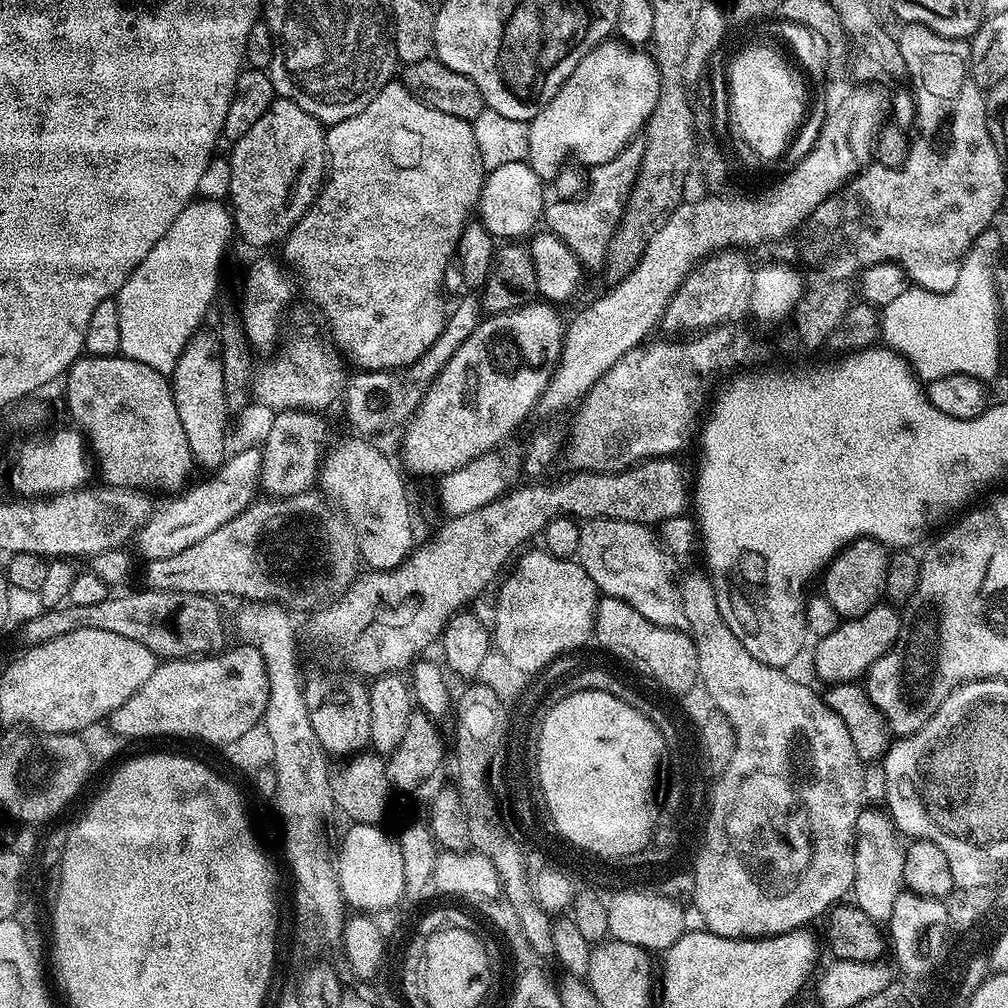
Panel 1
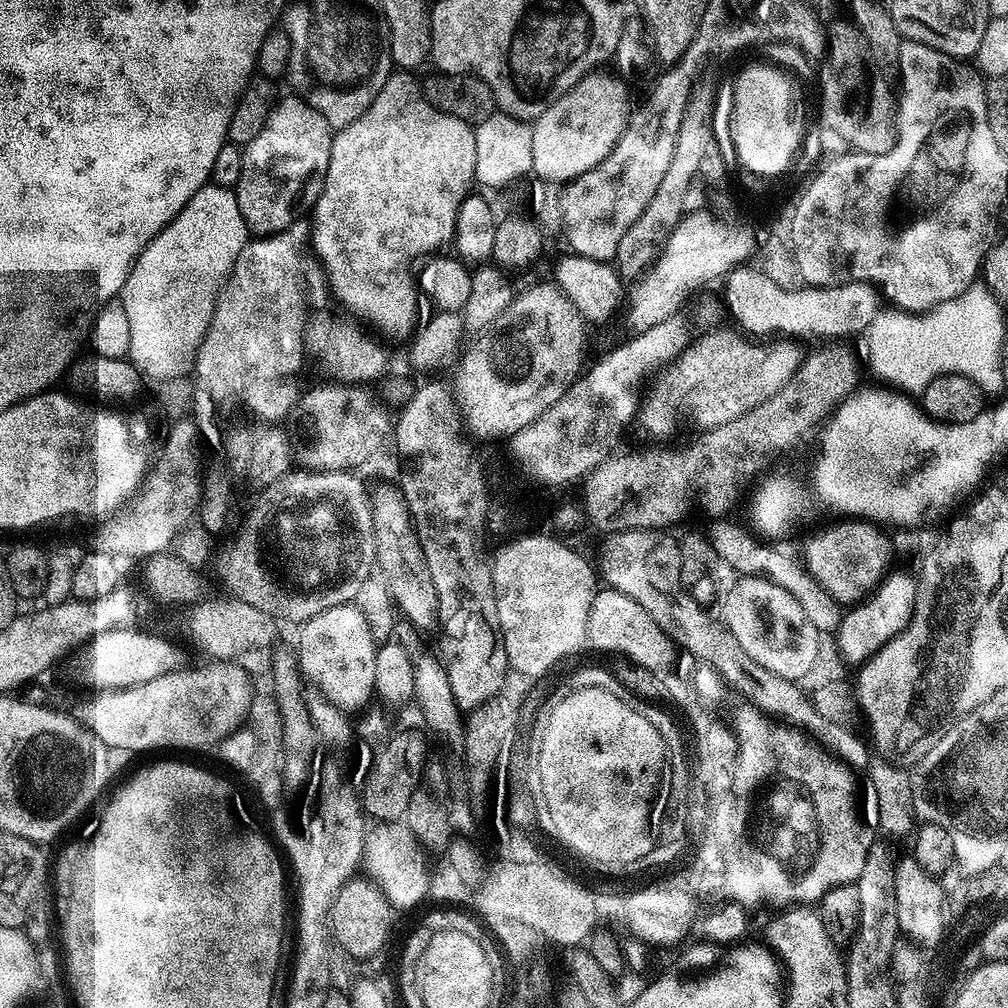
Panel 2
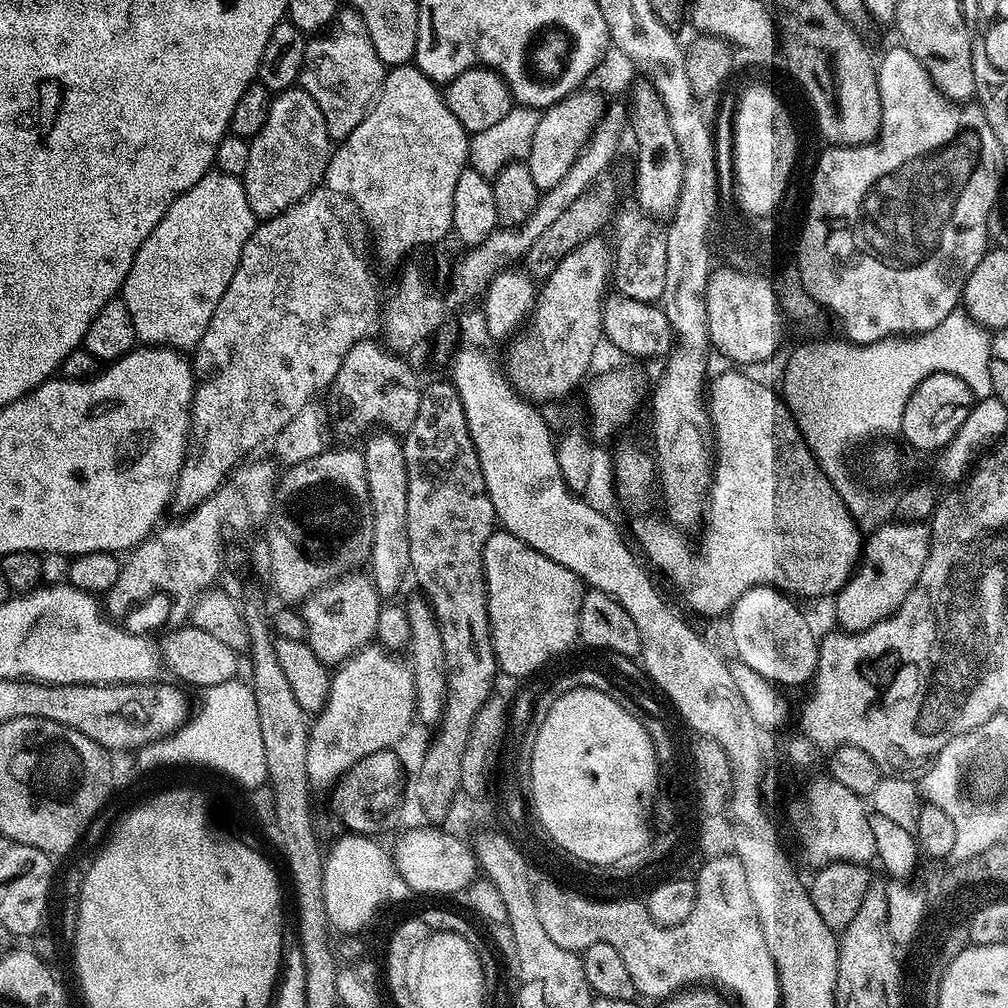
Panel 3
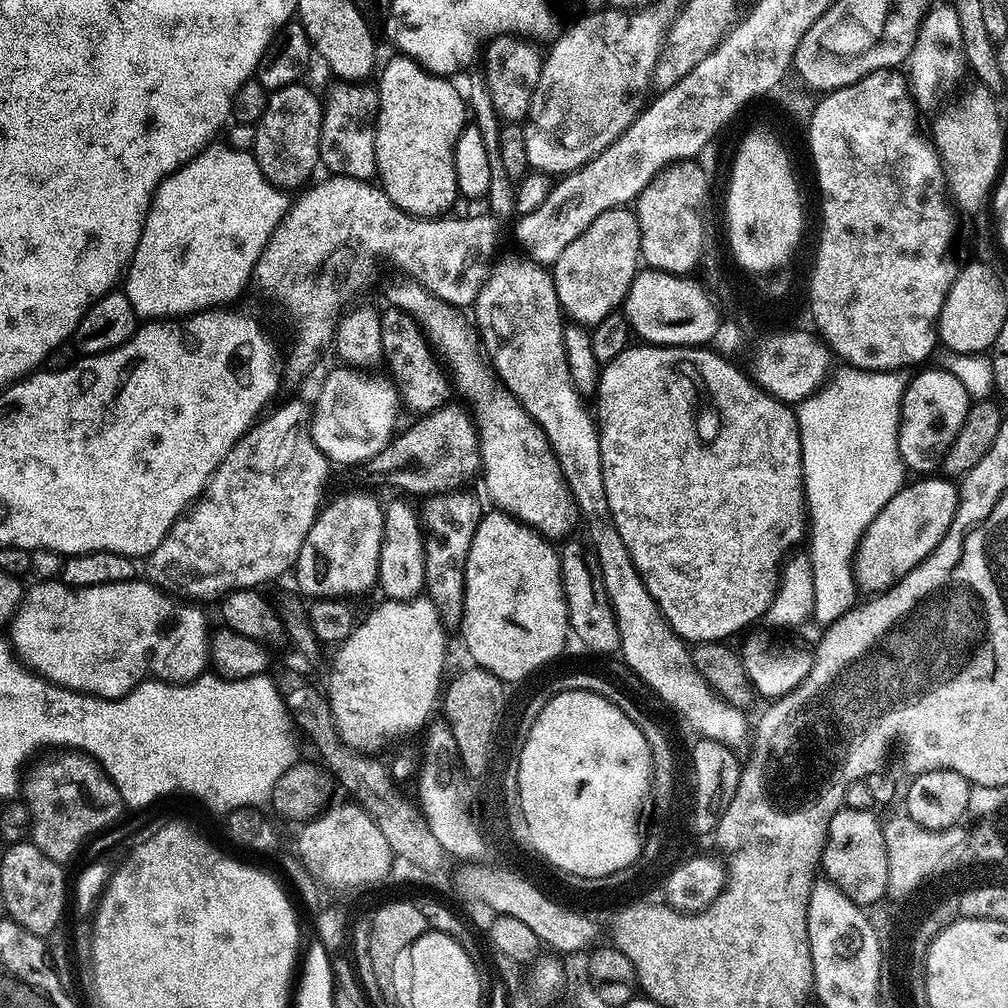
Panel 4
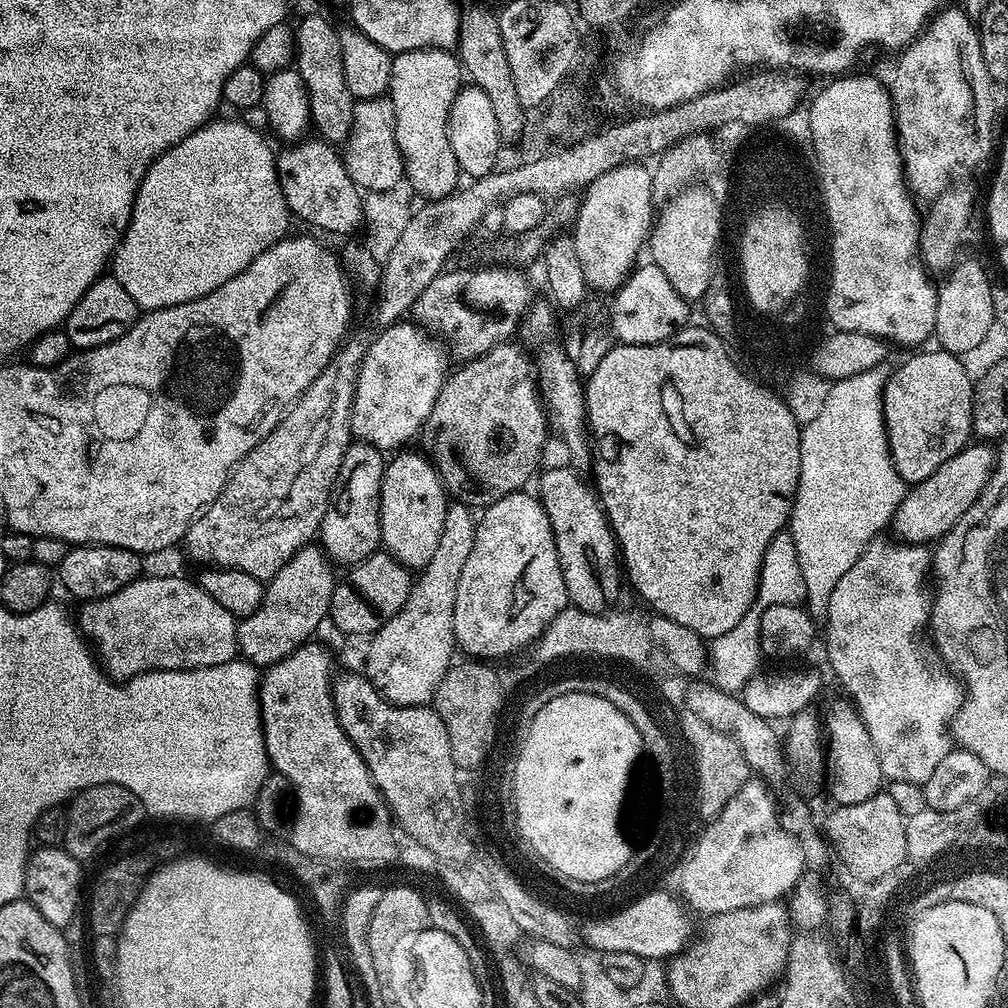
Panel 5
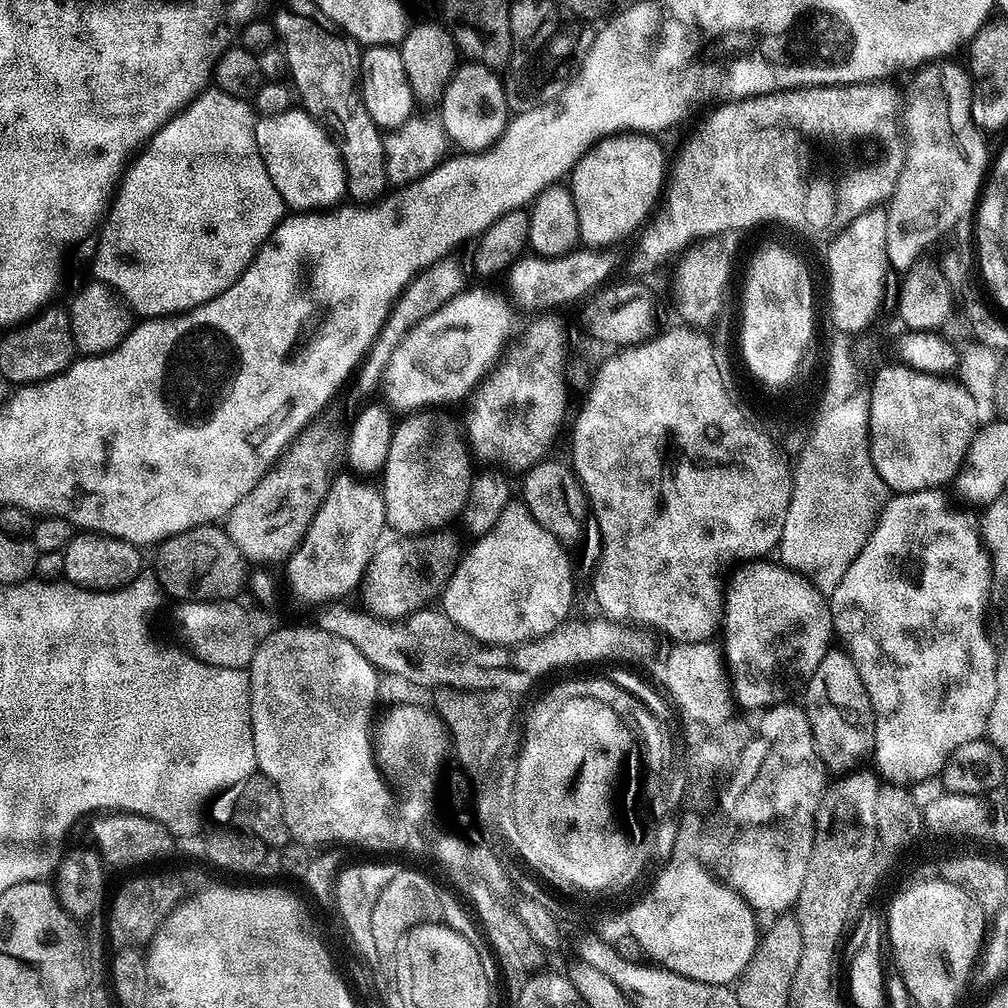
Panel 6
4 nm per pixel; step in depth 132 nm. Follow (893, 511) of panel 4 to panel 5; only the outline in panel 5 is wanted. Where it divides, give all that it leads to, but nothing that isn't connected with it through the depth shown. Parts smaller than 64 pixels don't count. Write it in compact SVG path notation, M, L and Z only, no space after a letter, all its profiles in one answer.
M969 443L961 452L954 454L954 458L942 462L942 466L938 466L930 478L905 491L904 501L892 517L891 527L896 528L895 535L910 544L928 546L939 541L960 521L962 514L974 506L995 467L996 452L991 443Z

